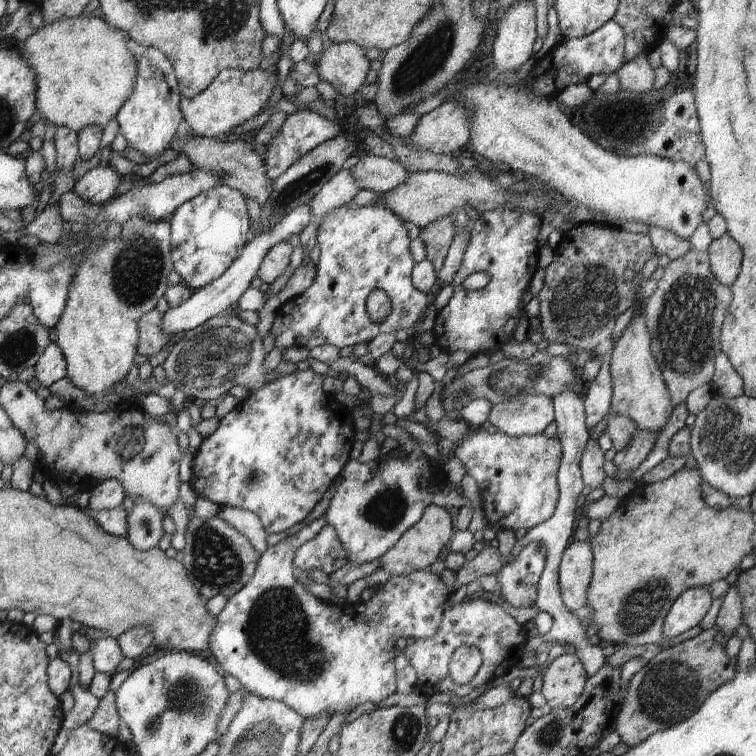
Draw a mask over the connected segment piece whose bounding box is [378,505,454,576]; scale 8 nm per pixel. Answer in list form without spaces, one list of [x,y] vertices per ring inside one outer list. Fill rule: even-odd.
[[[426,506],[420,518],[420,522],[416,522],[410,530],[407,530],[386,554],[378,560],[378,568],[382,568],[391,576],[400,576],[416,572],[417,570],[426,570],[430,565],[433,565],[440,556],[440,552],[449,544],[452,538],[452,518],[445,508],[440,506]]]

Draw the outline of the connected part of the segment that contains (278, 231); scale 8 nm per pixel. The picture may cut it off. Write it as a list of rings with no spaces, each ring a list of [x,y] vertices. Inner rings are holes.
[[[300,206],[298,210],[293,210],[290,214],[287,214],[280,220],[280,224],[272,228],[272,230],[266,230],[264,234],[259,234],[247,243],[242,249],[239,255],[235,258],[230,268],[219,276],[216,280],[213,280],[210,284],[207,284],[204,288],[194,291],[192,296],[176,306],[176,308],[168,309],[162,316],[162,328],[164,332],[172,338],[178,332],[188,332],[194,327],[204,324],[208,319],[220,315],[224,310],[228,310],[230,306],[237,304],[240,300],[240,296],[250,288],[250,282],[254,280],[254,276],[258,274],[260,264],[264,260],[266,252],[274,244],[280,244],[280,242],[288,242],[289,238],[300,234],[310,222],[314,221],[312,212],[310,212],[310,206]]]

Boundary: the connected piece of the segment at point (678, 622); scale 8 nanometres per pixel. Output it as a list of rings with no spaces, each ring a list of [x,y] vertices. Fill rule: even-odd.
[[[705,586],[684,590],[673,601],[664,619],[662,627],[664,638],[681,639],[684,632],[700,625],[710,608],[711,602],[712,596]]]

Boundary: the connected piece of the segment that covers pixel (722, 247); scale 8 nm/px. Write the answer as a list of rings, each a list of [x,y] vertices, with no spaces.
[[[724,233],[712,241],[708,248],[708,256],[714,276],[720,284],[730,286],[738,276],[742,262],[742,248],[734,242],[730,233]]]

